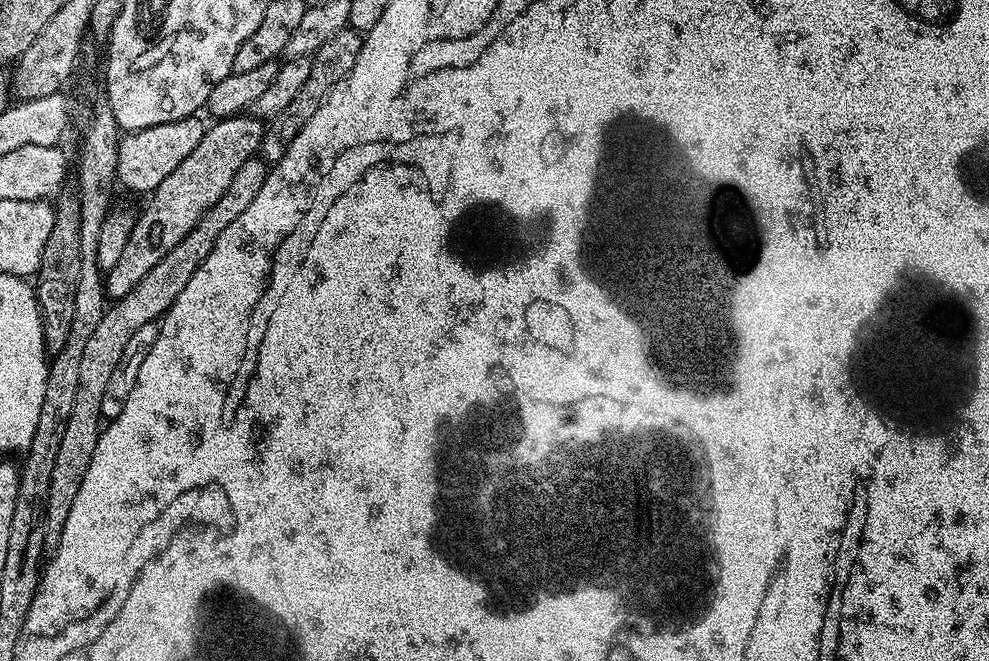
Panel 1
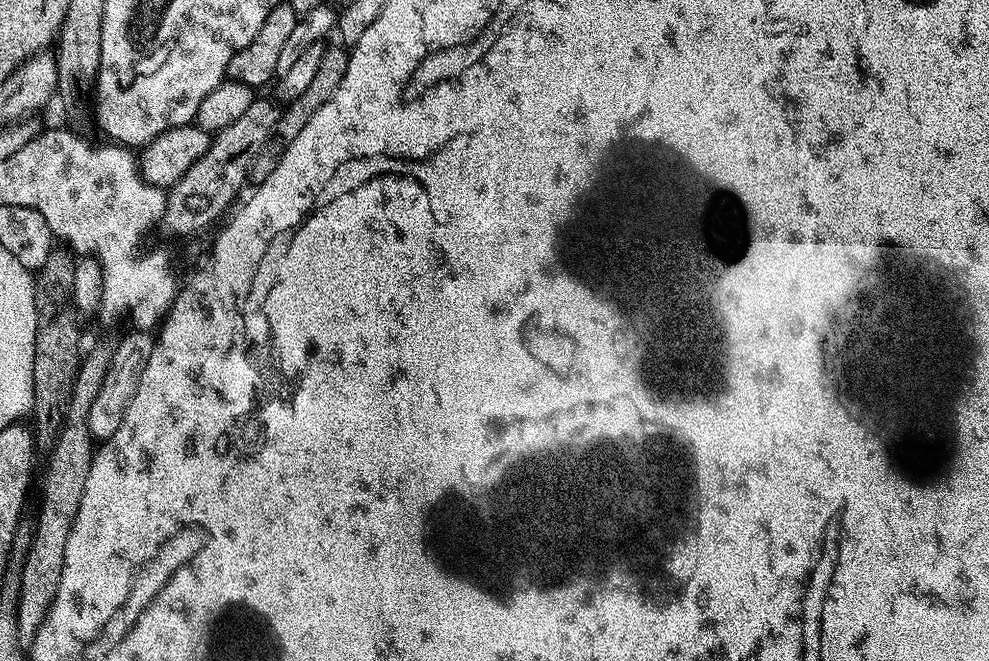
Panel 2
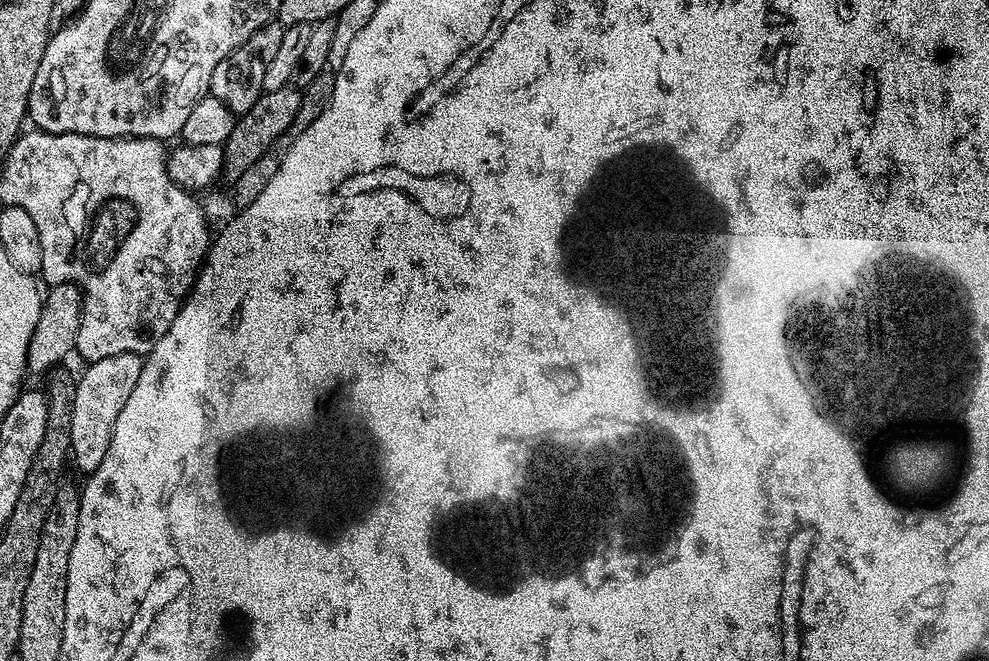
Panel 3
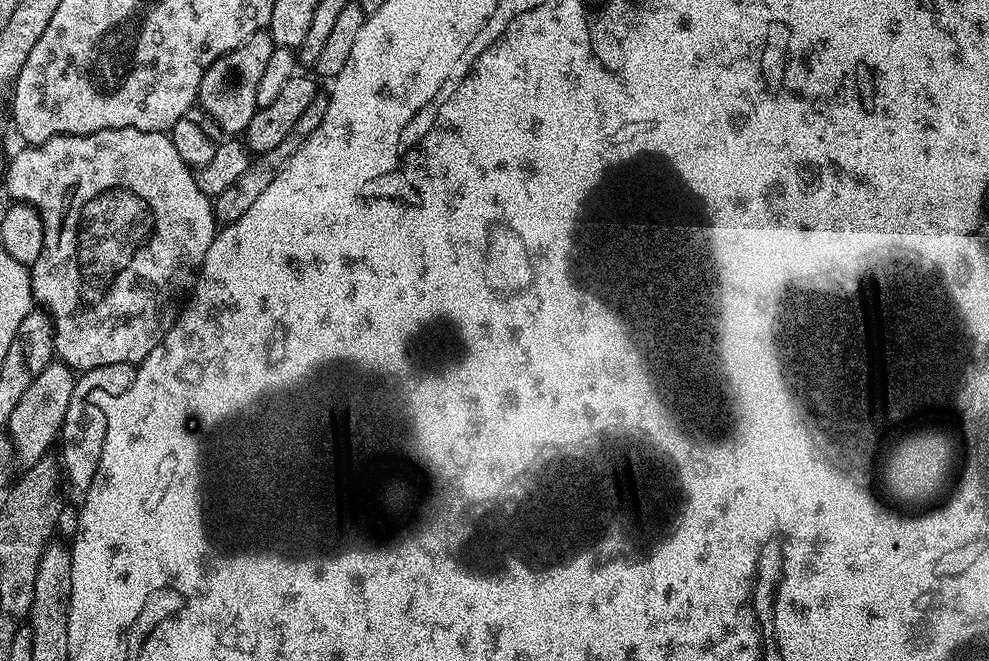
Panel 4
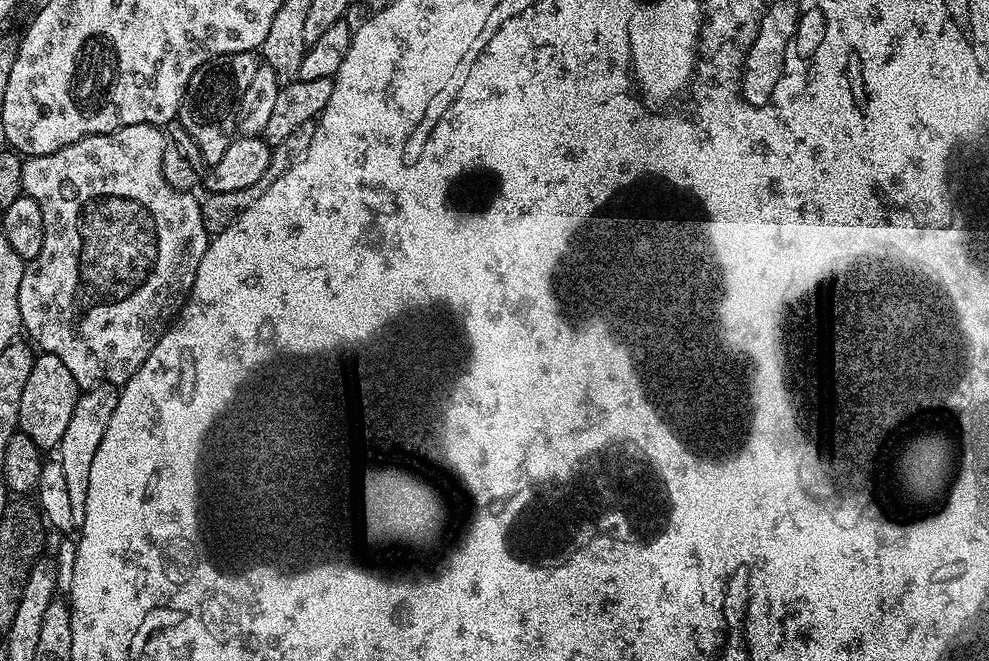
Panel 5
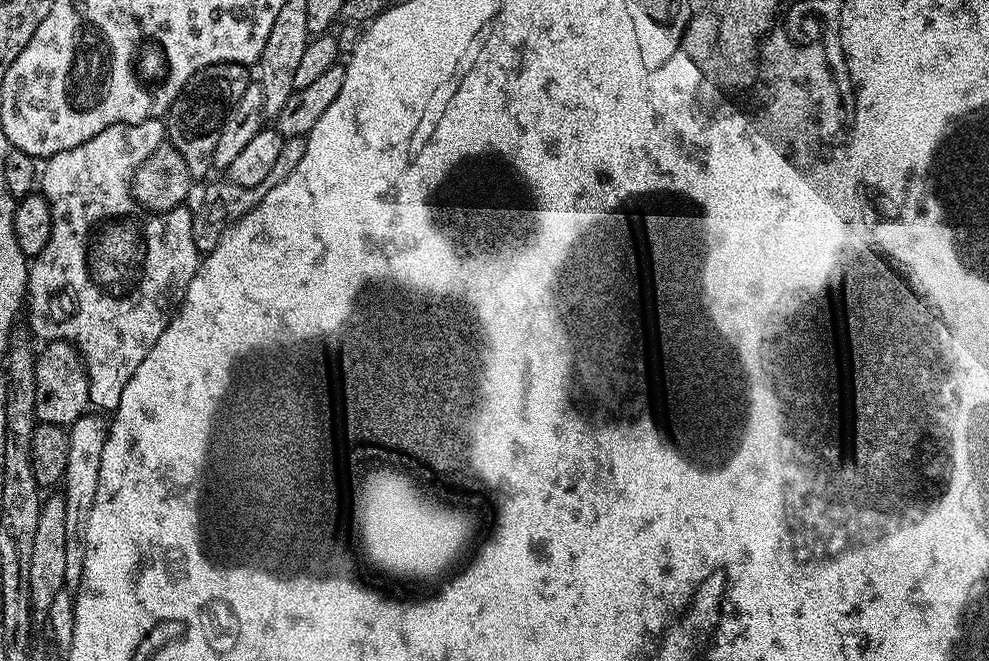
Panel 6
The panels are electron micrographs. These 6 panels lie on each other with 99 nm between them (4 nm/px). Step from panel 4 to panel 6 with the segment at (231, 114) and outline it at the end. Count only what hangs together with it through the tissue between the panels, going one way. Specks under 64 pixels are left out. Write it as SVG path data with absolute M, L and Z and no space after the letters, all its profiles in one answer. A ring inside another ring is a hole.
M222 62L214 66L206 66L202 70L198 70L198 74L189 78L186 86L178 94L178 98L168 109L166 113L167 143L173 144L184 155L186 166L193 178L200 178L200 176L210 172L212 151L214 146L218 146L218 134L222 130L222 122L226 118L230 106L234 106L234 102L238 102L238 98L242 98L242 90L246 90L246 86L250 83L248 72L249 69L245 65L234 62Z

